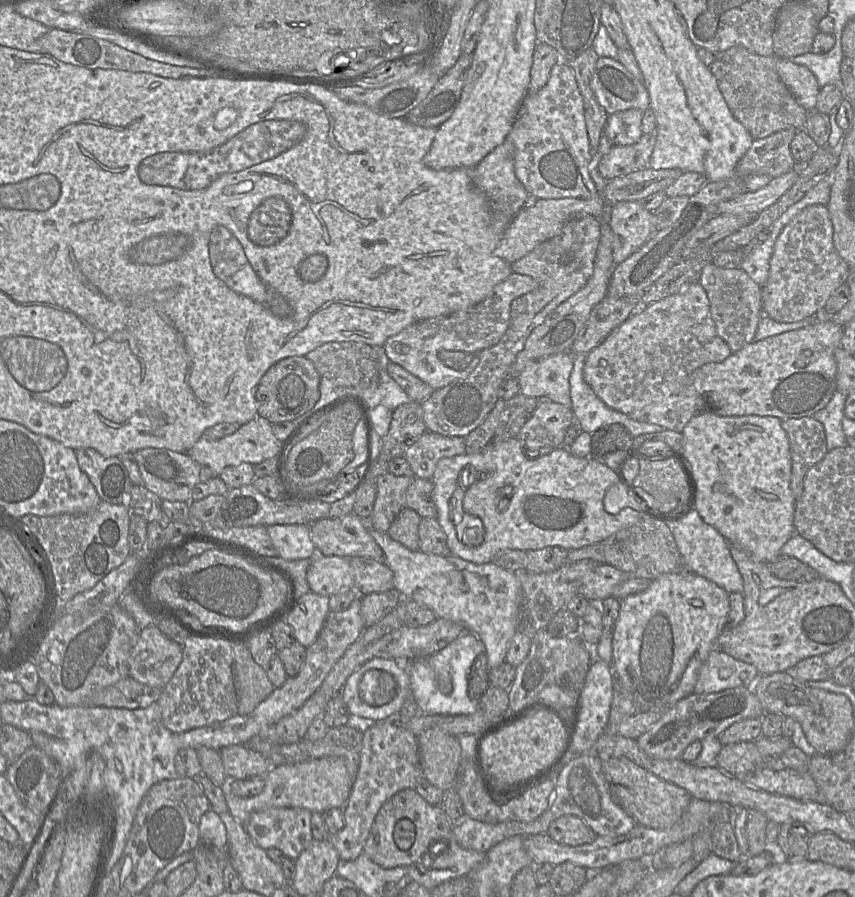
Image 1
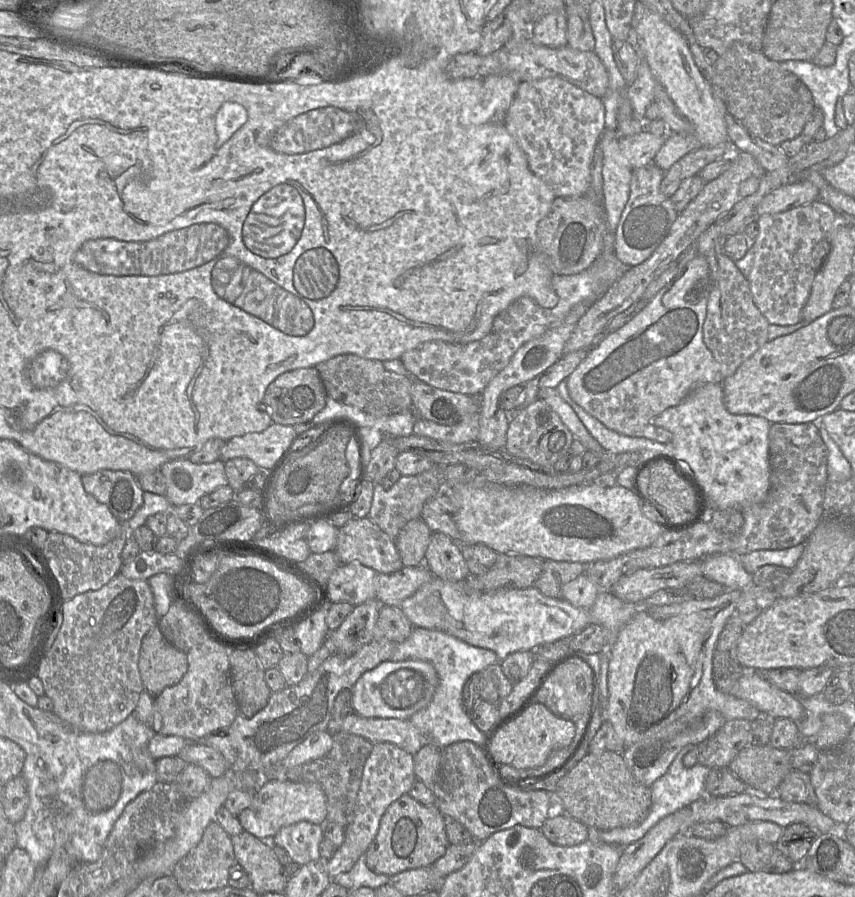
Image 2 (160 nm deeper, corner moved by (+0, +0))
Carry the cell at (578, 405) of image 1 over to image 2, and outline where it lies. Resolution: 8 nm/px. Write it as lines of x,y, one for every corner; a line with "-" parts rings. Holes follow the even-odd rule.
567,379
561,381
557,390
561,398
572,407
579,420
592,437
605,449
606,453
657,453
658,455
655,455
655,457
673,454
672,444
663,444
642,437
625,436
607,428
598,419
590,415
573,401
567,388

